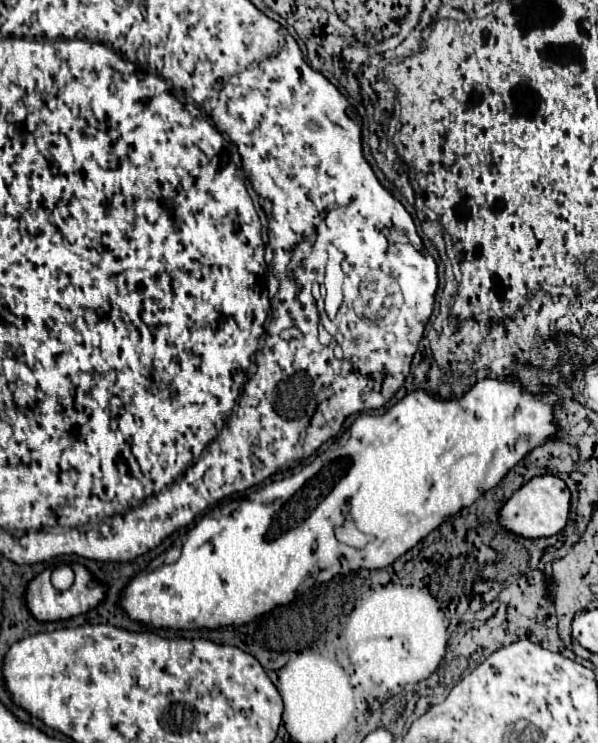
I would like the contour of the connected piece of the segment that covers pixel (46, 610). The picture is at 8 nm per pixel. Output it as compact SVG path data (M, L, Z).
M73 564L73 570L75 570L75 582L69 590L65 592L59 592L53 588L51 584L51 570L43 570L39 576L35 576L27 588L27 594L25 594L25 600L27 600L27 608L29 612L41 620L41 622L55 622L55 620L67 620L71 616L77 616L77 614L83 614L83 612L89 612L93 608L97 608L105 596L107 596L107 586L103 586L99 580L95 580L95 576L81 564Z

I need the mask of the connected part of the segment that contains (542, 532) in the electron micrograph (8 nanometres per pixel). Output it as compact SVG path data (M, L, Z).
M537 476L529 480L525 486L521 486L501 508L499 522L513 534L519 534L523 538L547 538L563 530L569 518L569 500L571 492L567 490L567 484L559 476Z

